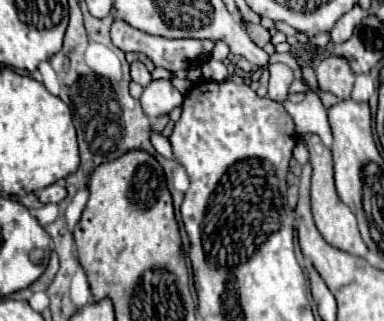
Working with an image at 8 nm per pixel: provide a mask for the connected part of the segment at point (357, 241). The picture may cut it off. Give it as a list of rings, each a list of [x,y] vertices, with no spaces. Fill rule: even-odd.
[[[317,135],[309,137],[307,149],[309,149],[309,163],[313,167],[313,175],[311,175],[311,209],[313,209],[313,217],[315,217],[317,229],[327,239],[327,243],[331,243],[333,247],[339,247],[339,249],[349,251],[353,255],[365,257],[367,255],[367,245],[363,243],[363,239],[359,235],[357,219],[355,219],[353,211],[339,199],[339,195],[335,191],[331,151],[321,143],[321,139]]]

